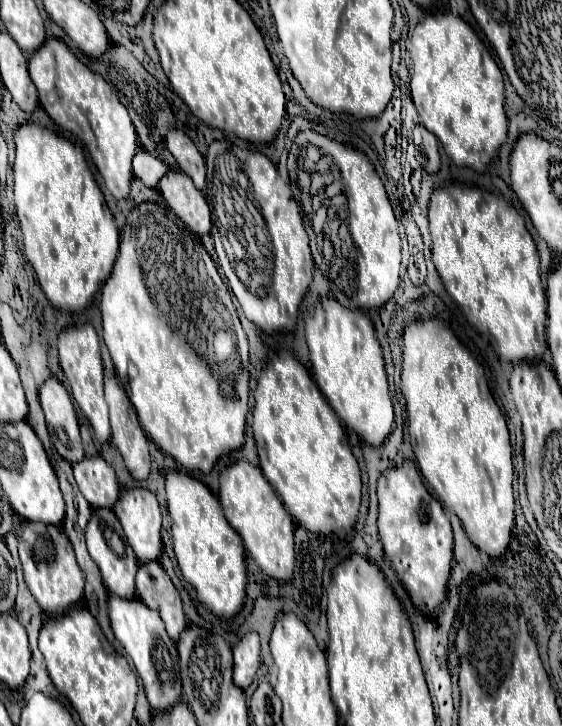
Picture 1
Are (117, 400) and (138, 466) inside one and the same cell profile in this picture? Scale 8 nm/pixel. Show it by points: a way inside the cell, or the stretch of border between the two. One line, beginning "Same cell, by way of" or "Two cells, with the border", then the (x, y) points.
Same cell, by way of (128, 456)

